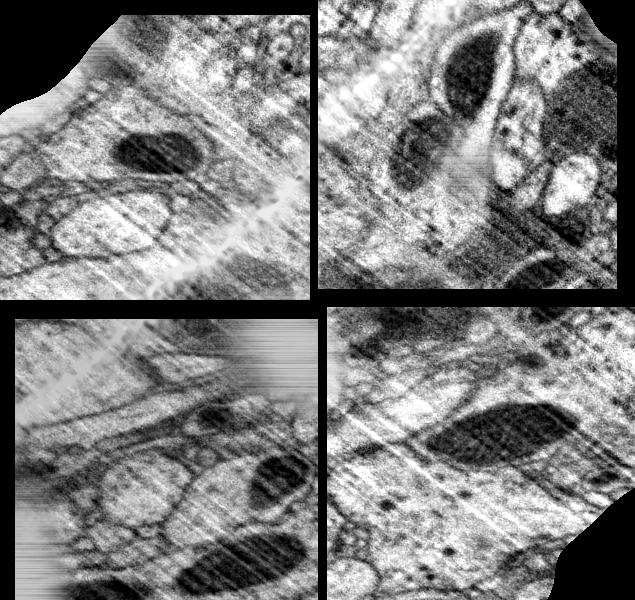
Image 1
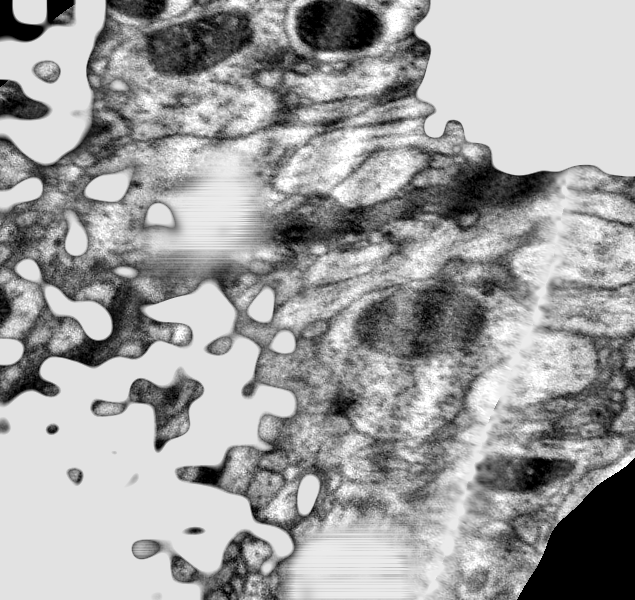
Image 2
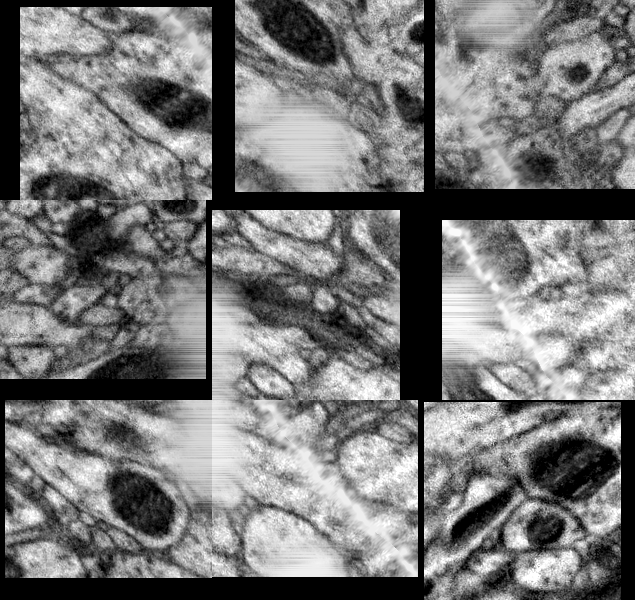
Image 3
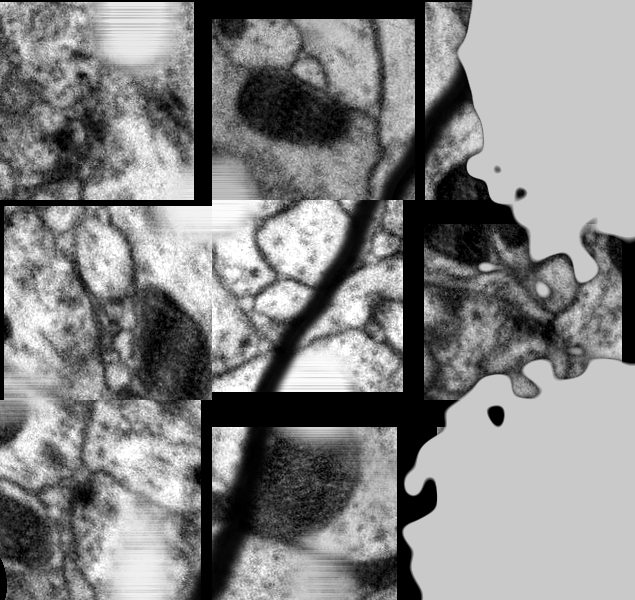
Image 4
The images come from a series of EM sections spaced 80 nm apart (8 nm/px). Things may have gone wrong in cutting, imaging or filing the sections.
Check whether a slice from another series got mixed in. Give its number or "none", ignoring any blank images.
4

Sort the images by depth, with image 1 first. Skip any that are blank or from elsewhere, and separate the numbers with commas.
1, 3, 2

